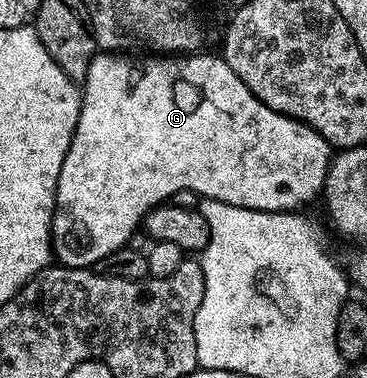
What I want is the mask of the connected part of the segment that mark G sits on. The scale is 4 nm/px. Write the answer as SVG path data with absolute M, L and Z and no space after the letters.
M96 53L91 59L86 79L81 83L81 106L79 120L64 163L60 167L60 177L57 179L55 211L52 213L51 250L54 258L64 267L94 268L101 257L109 257L117 249L128 246L132 242L131 234L143 226L143 218L168 200L178 191L192 191L195 196L203 199L216 199L225 205L237 205L245 209L258 211L294 211L303 209L306 203L318 200L323 194L325 177L331 164L333 148L309 125L297 121L288 115L269 109L258 99L229 69L229 65L218 54L203 55L204 53L187 53L182 57L160 57L155 53L147 53L136 57L131 53Z

